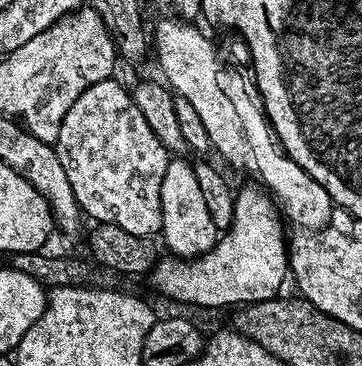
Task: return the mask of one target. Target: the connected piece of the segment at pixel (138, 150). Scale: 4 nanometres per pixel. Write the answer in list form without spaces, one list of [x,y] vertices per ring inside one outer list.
[[[115,78],[98,81],[70,105],[54,148],[87,218],[152,237],[162,225],[162,177],[166,177],[170,153],[142,117],[131,90],[116,82]]]

